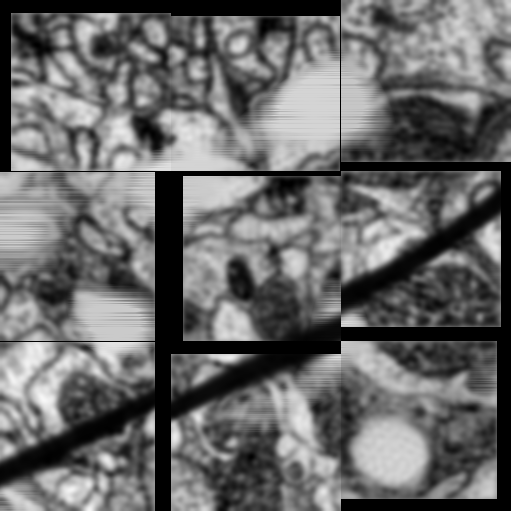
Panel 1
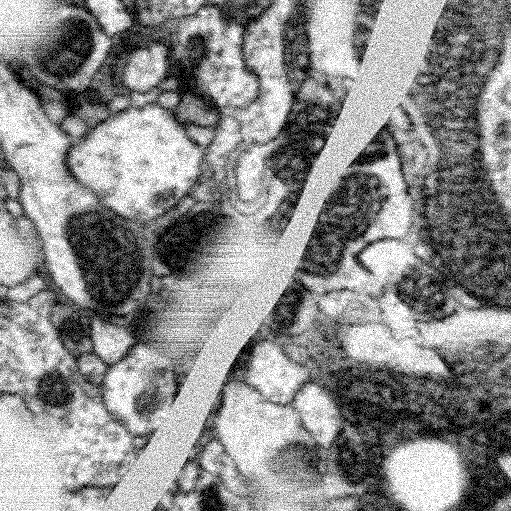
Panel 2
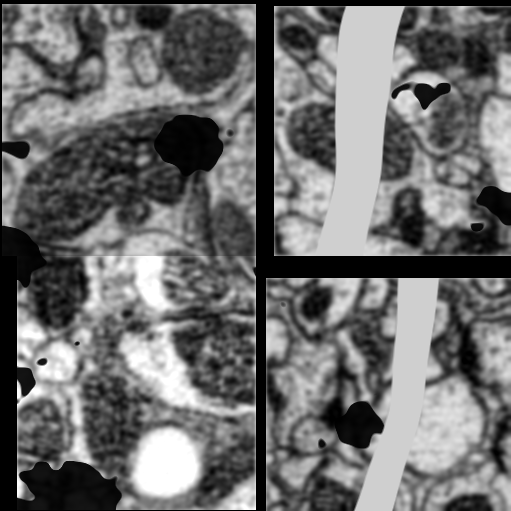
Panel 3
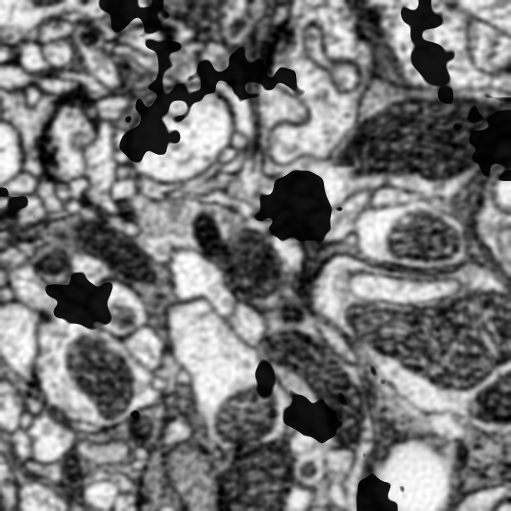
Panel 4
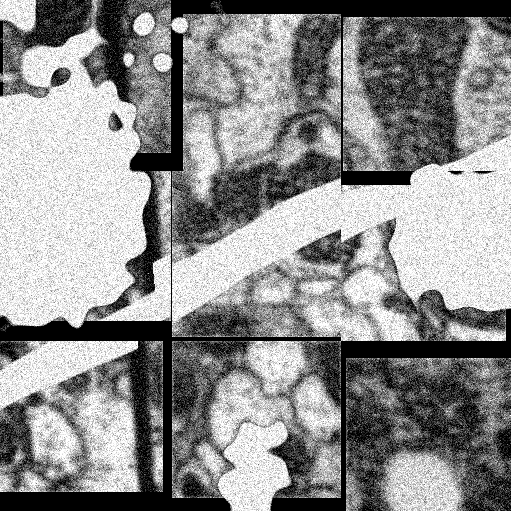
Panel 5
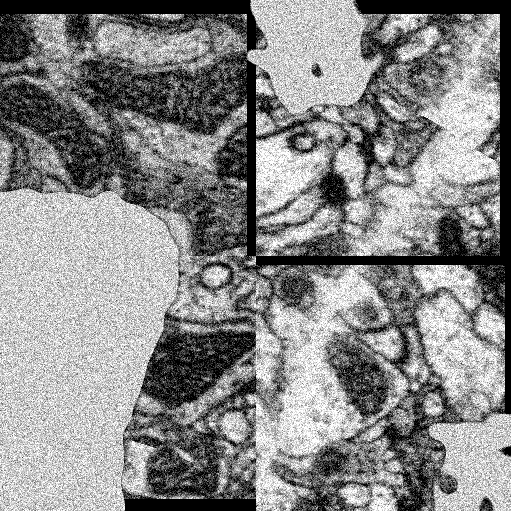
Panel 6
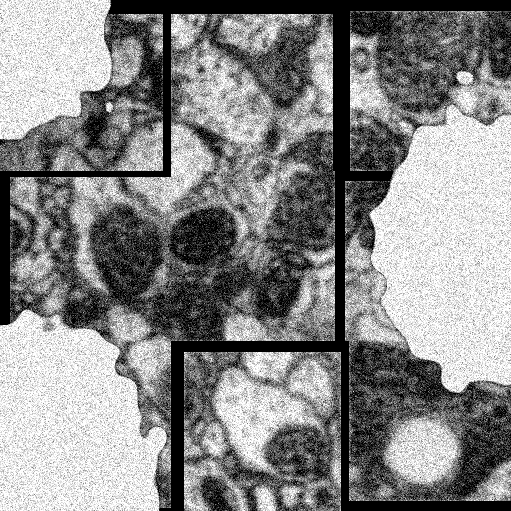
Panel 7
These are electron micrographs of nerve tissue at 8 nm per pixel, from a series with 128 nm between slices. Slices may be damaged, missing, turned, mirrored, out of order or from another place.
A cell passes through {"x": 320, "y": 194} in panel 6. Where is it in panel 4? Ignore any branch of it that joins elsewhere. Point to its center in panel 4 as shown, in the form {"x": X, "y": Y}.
{"x": 25, "y": 184}

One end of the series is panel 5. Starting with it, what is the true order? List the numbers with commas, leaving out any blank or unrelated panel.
5, 2, 7, 3, 1, 4, 6

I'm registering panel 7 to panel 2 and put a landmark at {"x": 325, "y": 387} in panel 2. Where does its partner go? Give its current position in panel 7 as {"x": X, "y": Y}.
{"x": 331, "y": 379}

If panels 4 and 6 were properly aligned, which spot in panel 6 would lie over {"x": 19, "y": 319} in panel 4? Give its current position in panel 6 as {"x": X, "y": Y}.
{"x": 265, "y": 346}

